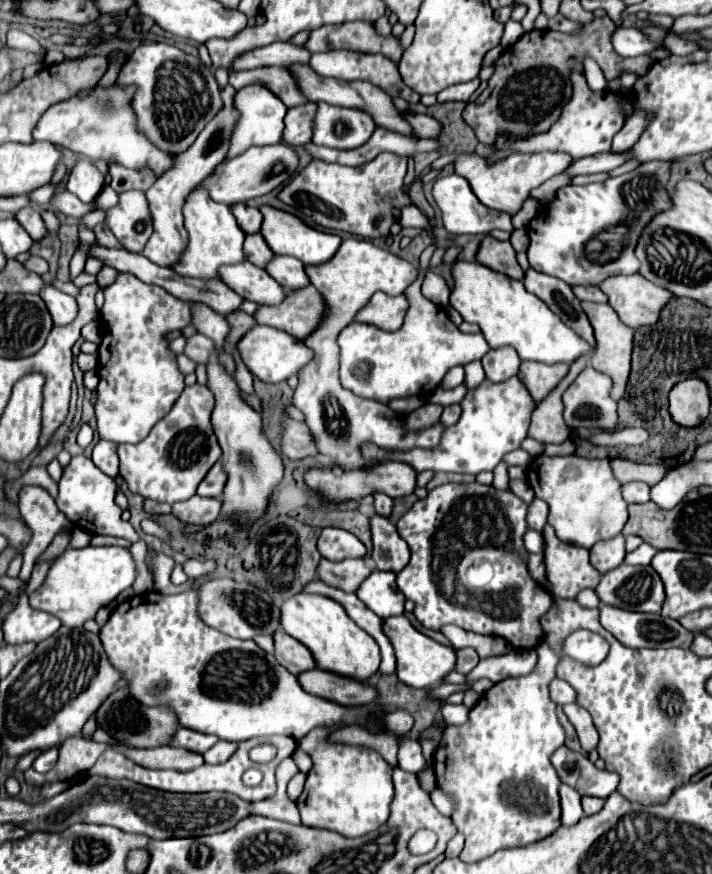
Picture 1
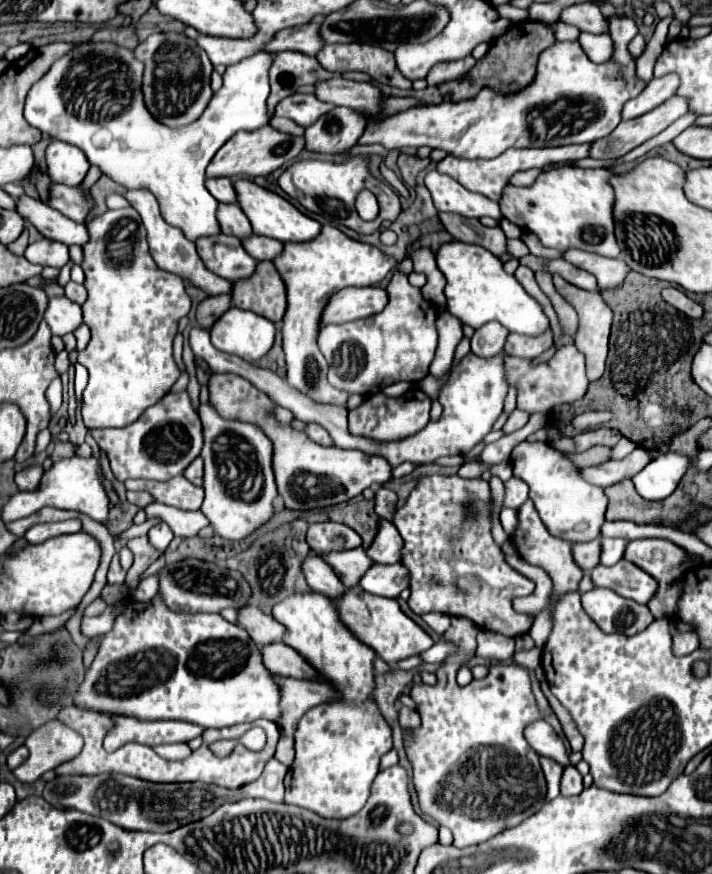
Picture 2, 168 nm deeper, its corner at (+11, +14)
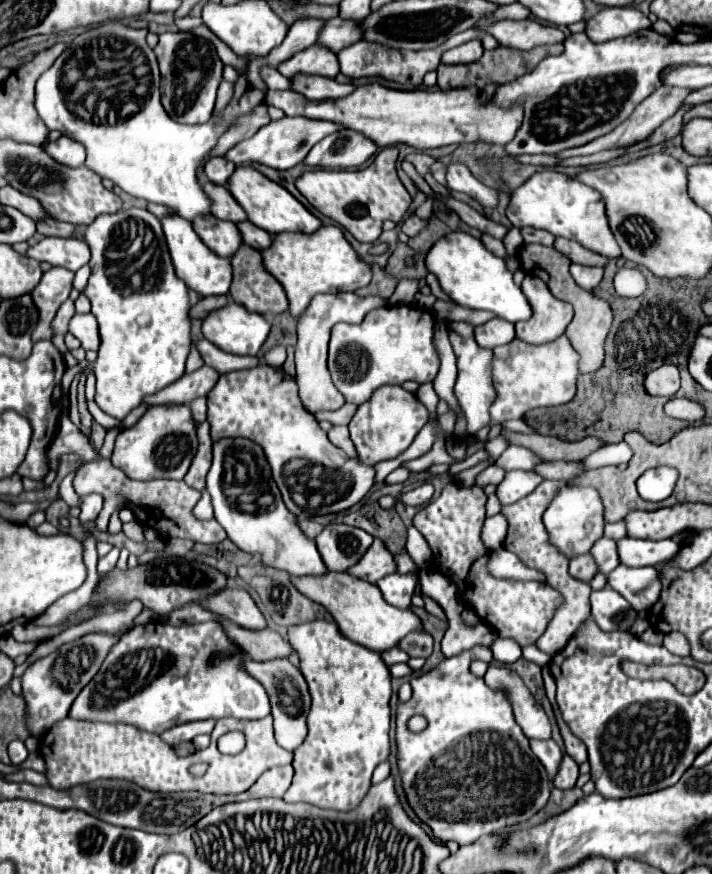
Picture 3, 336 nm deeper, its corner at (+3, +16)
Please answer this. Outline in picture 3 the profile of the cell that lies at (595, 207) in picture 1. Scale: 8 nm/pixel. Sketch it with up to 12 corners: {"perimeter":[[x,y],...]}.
{"perimeter":[[564,172],[510,196],[512,226],[620,258],[602,194]]}

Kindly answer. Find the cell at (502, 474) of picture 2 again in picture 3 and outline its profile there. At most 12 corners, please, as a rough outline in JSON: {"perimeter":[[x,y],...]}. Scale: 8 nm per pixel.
{"perimeter":[[490,464],[476,476],[478,486],[500,484],[504,468]]}

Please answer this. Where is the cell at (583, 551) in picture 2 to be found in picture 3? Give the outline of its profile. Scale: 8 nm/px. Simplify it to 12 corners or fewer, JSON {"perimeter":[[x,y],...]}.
{"perimeter":[[590,552],[570,560],[570,574],[590,582],[596,572],[596,560]]}

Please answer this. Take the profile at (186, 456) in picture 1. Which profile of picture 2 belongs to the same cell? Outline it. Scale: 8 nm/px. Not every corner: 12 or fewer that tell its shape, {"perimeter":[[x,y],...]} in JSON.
{"perimeter":[[186,390],[92,430],[116,480],[174,478],[202,450]]}

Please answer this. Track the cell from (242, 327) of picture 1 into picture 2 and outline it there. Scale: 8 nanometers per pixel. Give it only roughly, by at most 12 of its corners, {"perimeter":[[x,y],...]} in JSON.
{"perimeter":[[230,294],[208,296],[198,304],[196,320],[210,328],[232,306]]}

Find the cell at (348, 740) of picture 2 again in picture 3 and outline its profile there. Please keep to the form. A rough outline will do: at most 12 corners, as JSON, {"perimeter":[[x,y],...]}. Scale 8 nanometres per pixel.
{"perimeter":[[288,628],[312,694],[286,802],[350,812],[390,756],[390,672]]}

